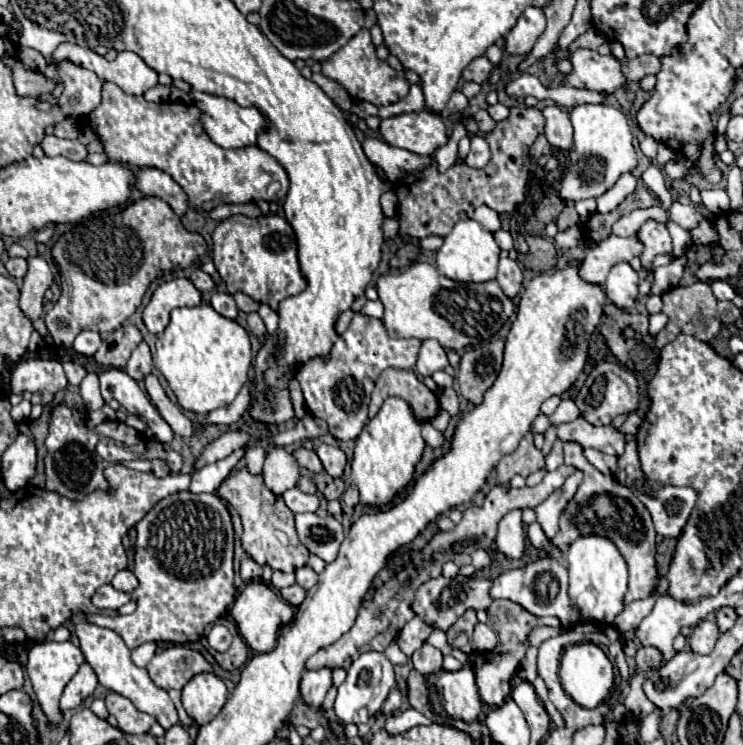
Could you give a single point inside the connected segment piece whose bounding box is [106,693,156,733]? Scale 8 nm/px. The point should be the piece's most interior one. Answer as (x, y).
(130, 720)

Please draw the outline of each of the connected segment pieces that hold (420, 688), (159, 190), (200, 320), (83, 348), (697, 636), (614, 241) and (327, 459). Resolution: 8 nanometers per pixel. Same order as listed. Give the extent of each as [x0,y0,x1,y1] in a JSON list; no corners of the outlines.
[[408,669,448,723],[134,167,188,215],[154,305,252,413],[72,331,102,357],[690,621,720,655],[580,235,644,285],[316,445,346,477]]

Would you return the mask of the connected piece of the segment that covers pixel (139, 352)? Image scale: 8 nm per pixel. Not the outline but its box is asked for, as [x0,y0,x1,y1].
[124,341,152,381]

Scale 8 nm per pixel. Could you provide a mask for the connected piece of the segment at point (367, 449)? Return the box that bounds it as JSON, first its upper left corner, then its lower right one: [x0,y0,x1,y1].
[352,397,424,507]

